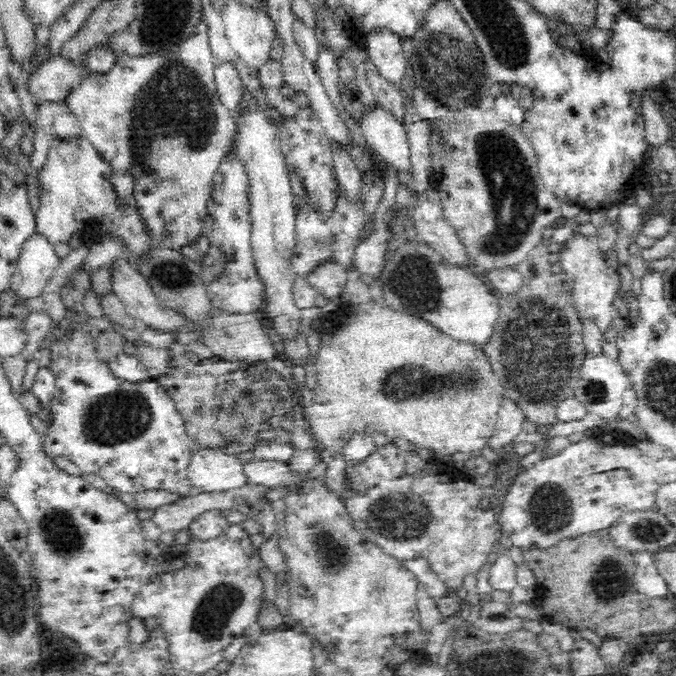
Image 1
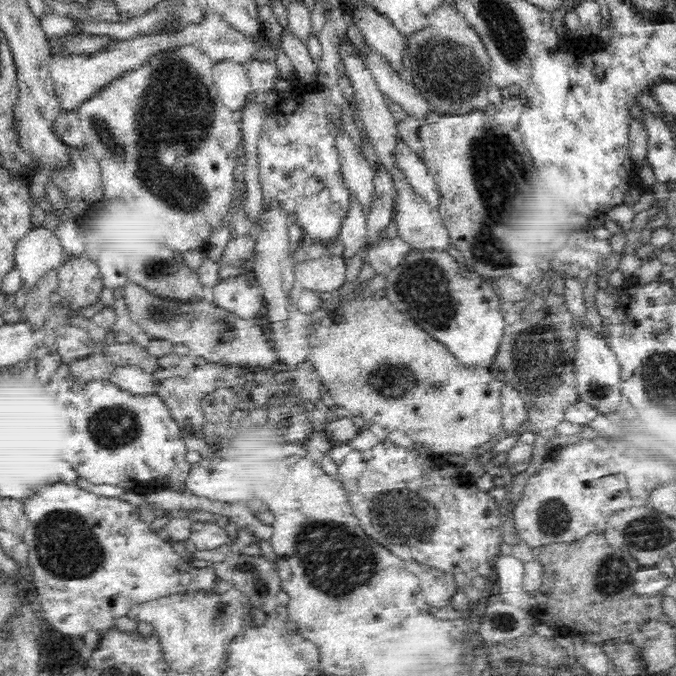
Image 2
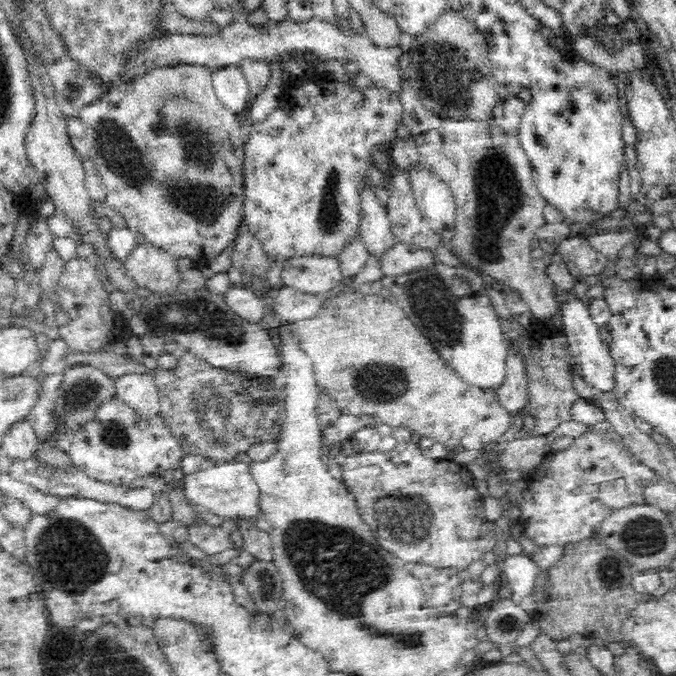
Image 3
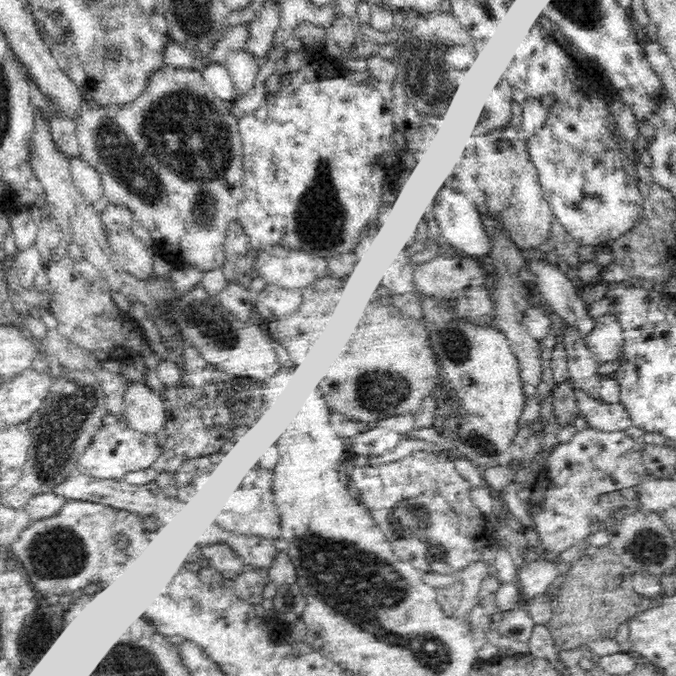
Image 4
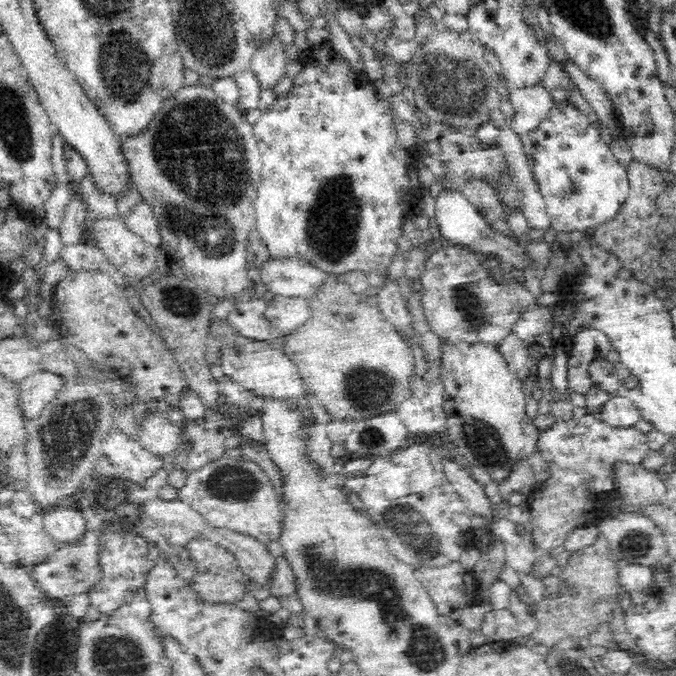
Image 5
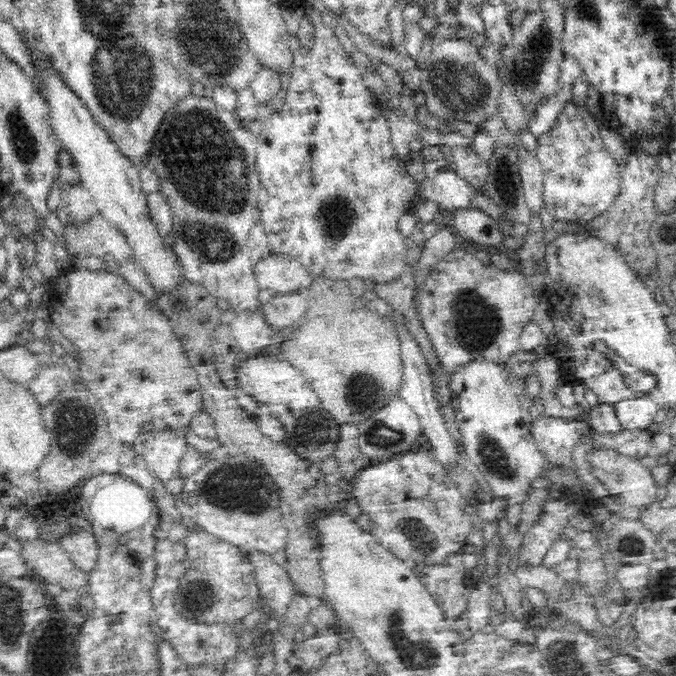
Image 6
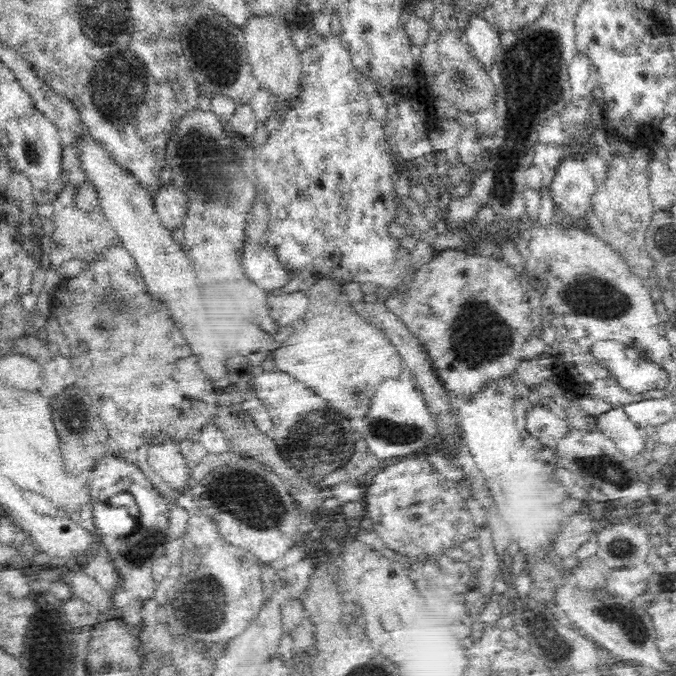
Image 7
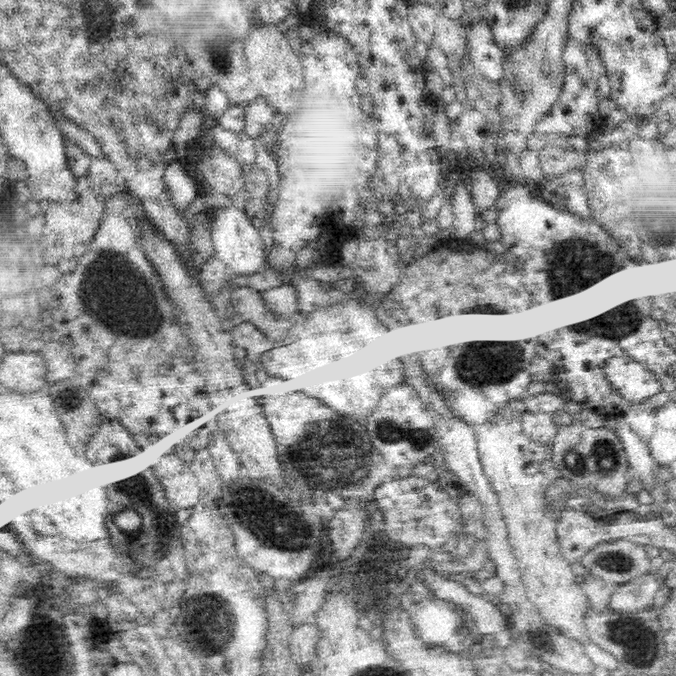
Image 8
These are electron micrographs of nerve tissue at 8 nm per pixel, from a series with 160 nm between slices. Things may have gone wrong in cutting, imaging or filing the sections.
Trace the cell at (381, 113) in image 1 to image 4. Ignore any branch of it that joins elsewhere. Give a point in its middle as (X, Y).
(458, 216)

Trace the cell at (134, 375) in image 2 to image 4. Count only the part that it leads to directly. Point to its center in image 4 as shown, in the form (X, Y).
(145, 410)

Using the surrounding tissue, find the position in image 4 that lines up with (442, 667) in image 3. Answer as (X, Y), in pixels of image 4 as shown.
(451, 674)

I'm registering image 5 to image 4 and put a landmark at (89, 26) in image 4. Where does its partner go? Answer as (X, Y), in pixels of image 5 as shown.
(102, 35)

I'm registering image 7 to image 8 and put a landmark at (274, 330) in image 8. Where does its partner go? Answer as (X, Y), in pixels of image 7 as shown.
(276, 337)

